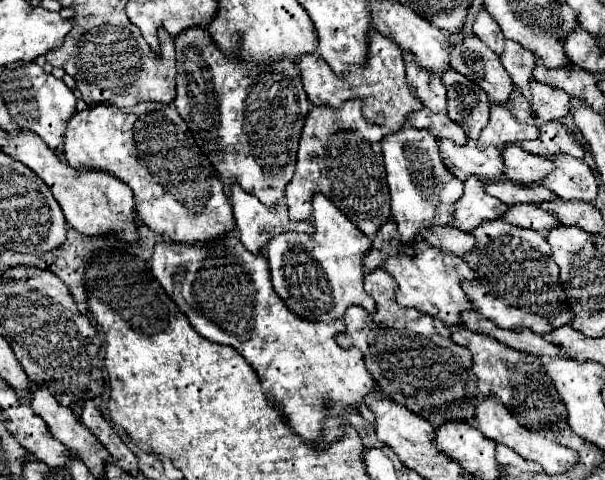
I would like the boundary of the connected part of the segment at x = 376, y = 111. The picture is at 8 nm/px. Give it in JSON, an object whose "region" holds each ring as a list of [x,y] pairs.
{"region":[[[371,31],[369,37],[371,39],[369,39],[367,65],[351,71],[347,79],[339,79],[319,55],[305,55],[299,59],[297,65],[301,69],[301,79],[303,79],[307,97],[313,105],[325,105],[325,107],[339,109],[339,107],[343,107],[343,103],[347,99],[363,99],[365,101],[363,103],[365,119],[369,119],[369,123],[387,127],[391,133],[395,133],[405,125],[407,115],[413,111],[419,111],[423,105],[419,103],[419,99],[413,95],[413,91],[407,85],[401,49],[381,33]]]}

